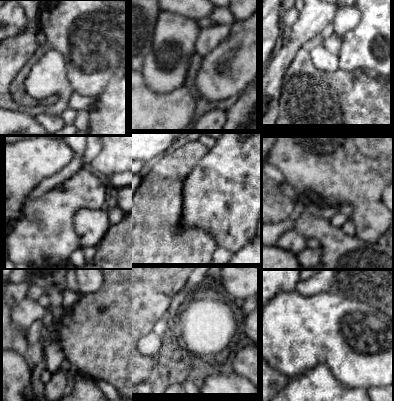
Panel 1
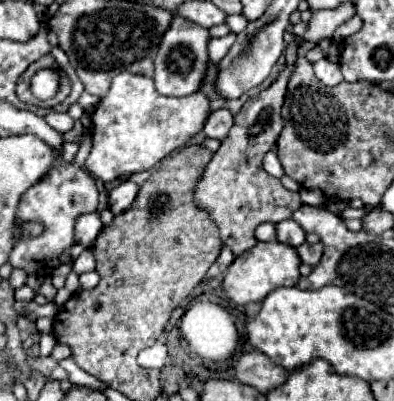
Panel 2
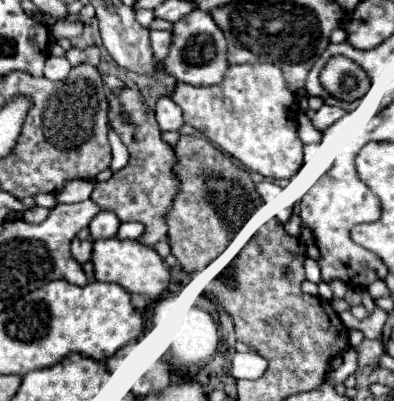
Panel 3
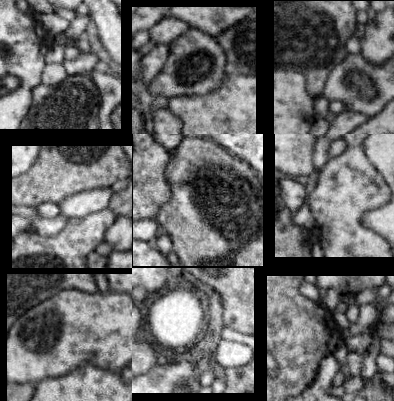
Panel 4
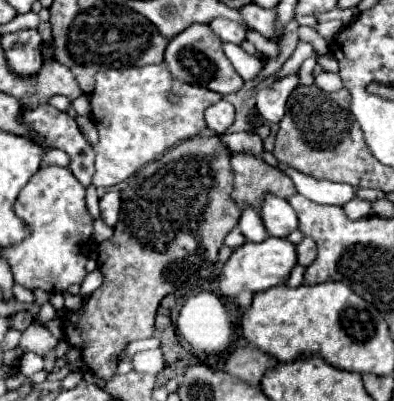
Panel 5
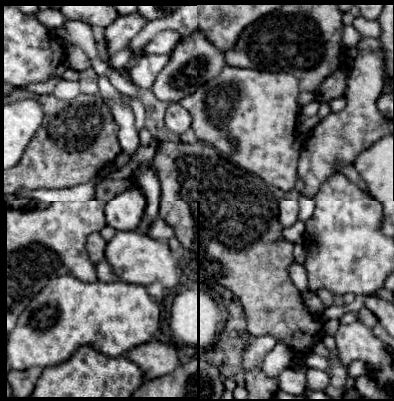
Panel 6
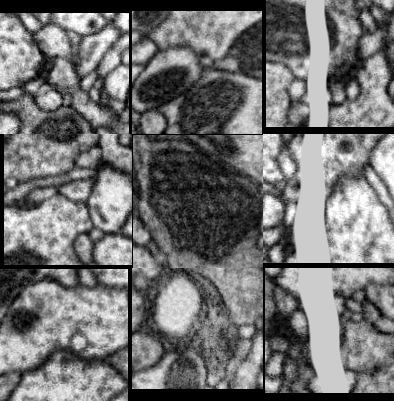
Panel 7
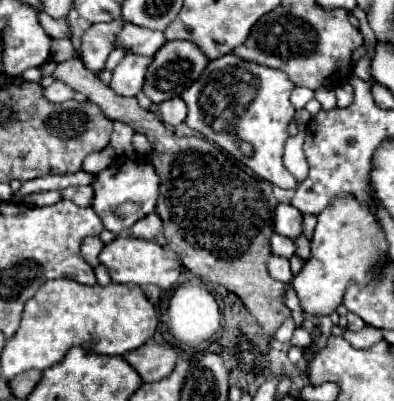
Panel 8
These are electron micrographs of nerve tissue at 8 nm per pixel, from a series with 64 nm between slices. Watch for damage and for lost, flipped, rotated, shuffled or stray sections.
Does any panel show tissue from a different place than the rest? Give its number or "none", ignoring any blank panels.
none

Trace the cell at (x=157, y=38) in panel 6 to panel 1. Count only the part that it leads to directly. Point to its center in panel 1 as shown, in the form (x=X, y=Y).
(x=185, y=1)

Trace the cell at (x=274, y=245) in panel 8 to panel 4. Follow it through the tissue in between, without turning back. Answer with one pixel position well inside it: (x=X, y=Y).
(x=303, y=216)

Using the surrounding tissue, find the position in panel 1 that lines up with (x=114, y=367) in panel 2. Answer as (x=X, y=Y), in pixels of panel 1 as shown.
(x=117, y=369)

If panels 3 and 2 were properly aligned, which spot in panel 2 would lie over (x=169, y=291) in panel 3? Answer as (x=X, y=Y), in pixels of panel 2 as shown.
(x=220, y=296)

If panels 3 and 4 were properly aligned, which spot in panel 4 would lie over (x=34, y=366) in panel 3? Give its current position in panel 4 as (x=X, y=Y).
(x=45, y=376)

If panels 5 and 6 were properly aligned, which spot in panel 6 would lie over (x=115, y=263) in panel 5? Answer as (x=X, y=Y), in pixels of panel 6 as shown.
(x=281, y=261)

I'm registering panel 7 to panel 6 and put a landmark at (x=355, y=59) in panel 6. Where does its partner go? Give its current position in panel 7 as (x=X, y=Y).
(x=367, y=46)

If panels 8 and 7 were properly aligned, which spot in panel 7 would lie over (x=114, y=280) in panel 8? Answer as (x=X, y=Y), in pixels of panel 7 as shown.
(x=100, y=282)

